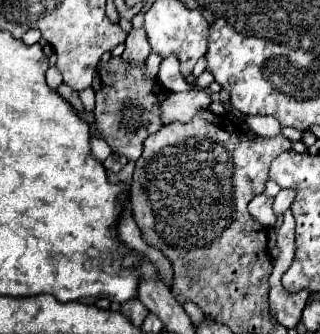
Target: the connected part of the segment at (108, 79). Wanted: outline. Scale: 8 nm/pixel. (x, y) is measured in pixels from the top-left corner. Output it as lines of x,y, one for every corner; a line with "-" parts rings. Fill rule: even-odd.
110,59
110,63
100,63
100,67
96,69
96,77
92,83
96,91
96,129
100,137
108,145
112,145
114,153
128,157
128,161
136,161
142,153
144,139
162,127
158,119
158,103
164,99
166,91
154,79
144,81
142,73
138,83
126,81
124,77
120,77
122,67
126,67
122,59

